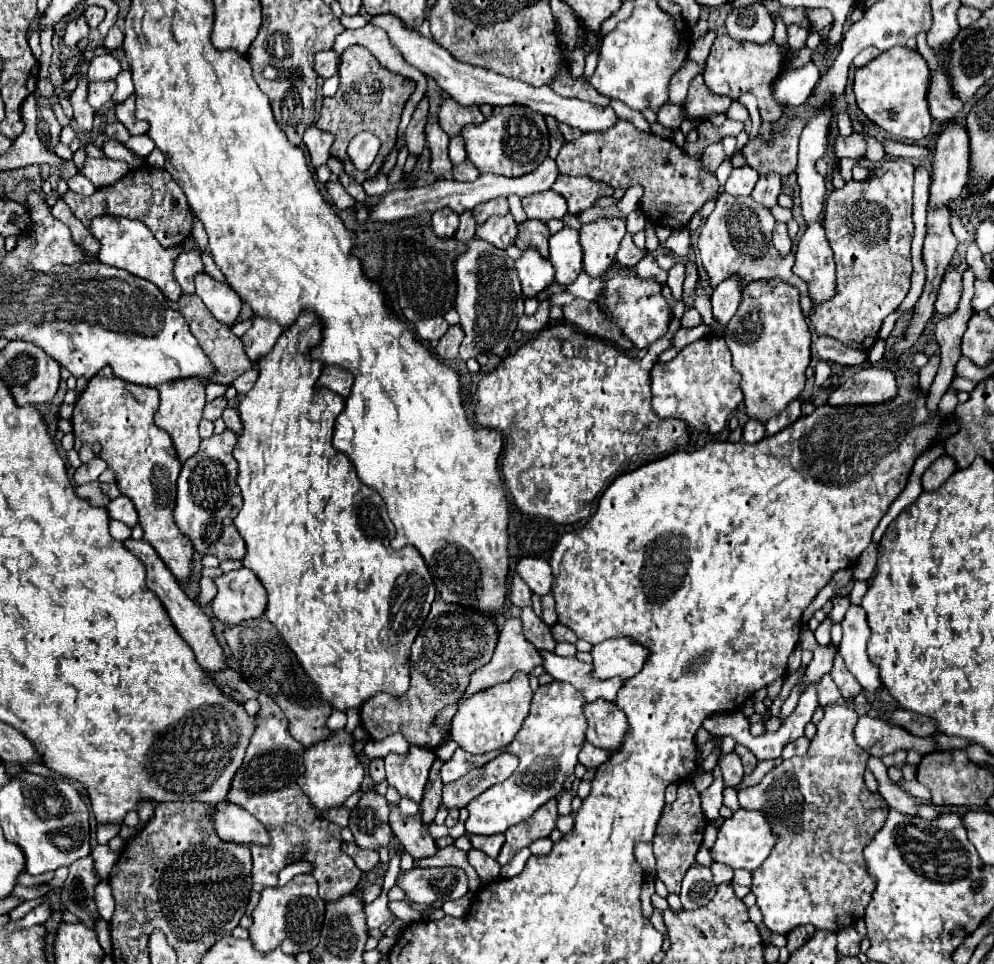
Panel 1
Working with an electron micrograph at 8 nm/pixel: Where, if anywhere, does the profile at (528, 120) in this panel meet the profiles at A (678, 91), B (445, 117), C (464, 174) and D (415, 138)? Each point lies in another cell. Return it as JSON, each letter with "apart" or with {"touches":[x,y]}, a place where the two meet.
{"A":"apart","B":{"touches":[472,123]},"C":{"touches":[473,165]},"D":"apart"}

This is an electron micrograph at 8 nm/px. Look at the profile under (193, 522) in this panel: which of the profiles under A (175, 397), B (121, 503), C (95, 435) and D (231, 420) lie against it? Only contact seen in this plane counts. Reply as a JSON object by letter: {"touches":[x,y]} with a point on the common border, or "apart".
{"A":{"touches":[195,453]},"B":"apart","C":{"touches":[173,515]},"D":{"touches":[231,431]}}

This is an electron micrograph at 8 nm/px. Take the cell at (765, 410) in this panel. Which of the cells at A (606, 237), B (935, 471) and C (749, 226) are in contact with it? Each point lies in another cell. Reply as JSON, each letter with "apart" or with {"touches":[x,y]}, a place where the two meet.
{"A":"apart","B":"apart","C":{"touches":[786,283]}}

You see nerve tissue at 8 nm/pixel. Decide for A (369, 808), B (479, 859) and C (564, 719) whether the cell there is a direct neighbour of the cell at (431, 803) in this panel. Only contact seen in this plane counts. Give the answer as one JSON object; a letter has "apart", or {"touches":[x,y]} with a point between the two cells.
{"A":"apart","B":"apart","C":{"touches":[440,774]}}

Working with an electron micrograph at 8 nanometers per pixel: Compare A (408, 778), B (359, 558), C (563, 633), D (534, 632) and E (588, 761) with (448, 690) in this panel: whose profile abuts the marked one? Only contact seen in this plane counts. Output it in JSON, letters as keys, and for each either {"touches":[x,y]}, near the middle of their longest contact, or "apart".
{"A":{"touches":[422,746]},"B":{"touches":[409,670]},"C":"apart","D":"apart","E":"apart"}

